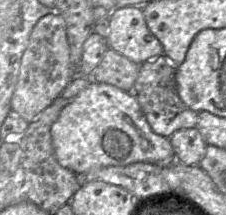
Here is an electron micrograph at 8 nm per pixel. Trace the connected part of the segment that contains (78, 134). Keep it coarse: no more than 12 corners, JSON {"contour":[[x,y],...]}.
{"contour":[[92,79],[51,126],[76,175],[175,161],[129,92]]}

